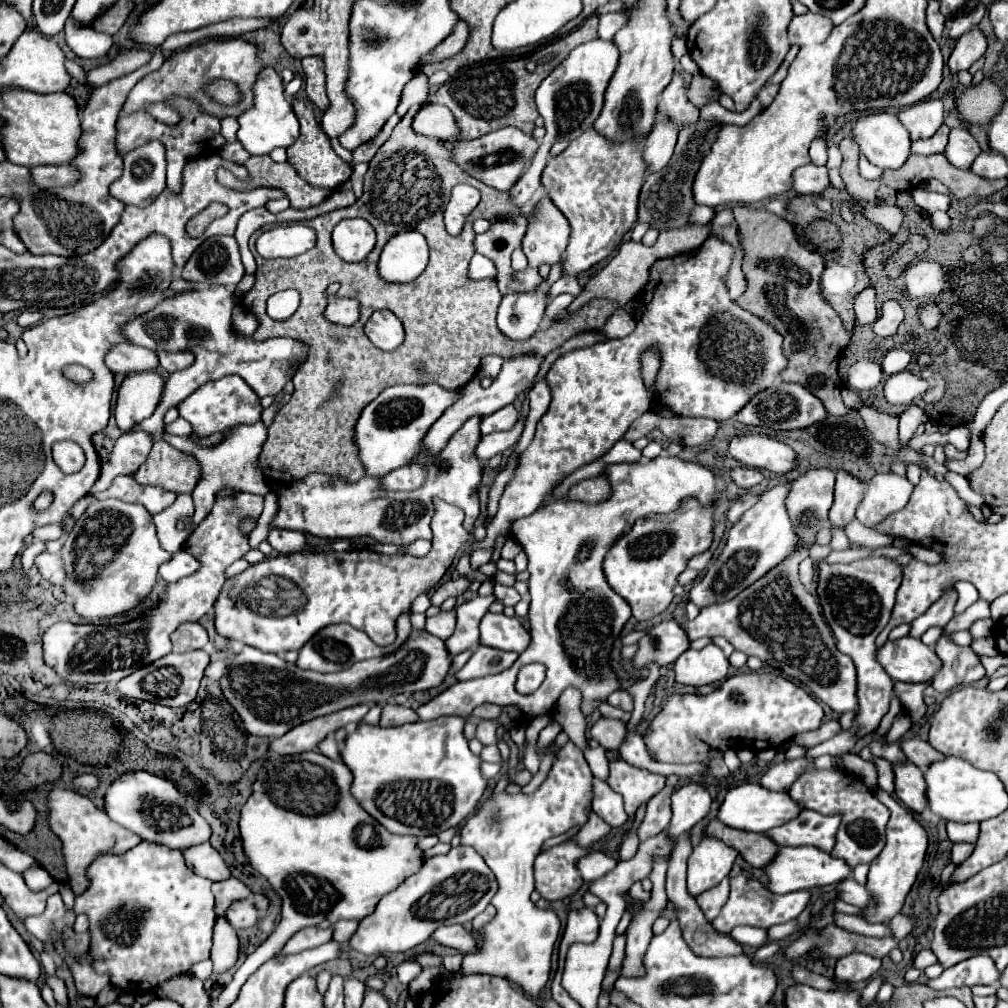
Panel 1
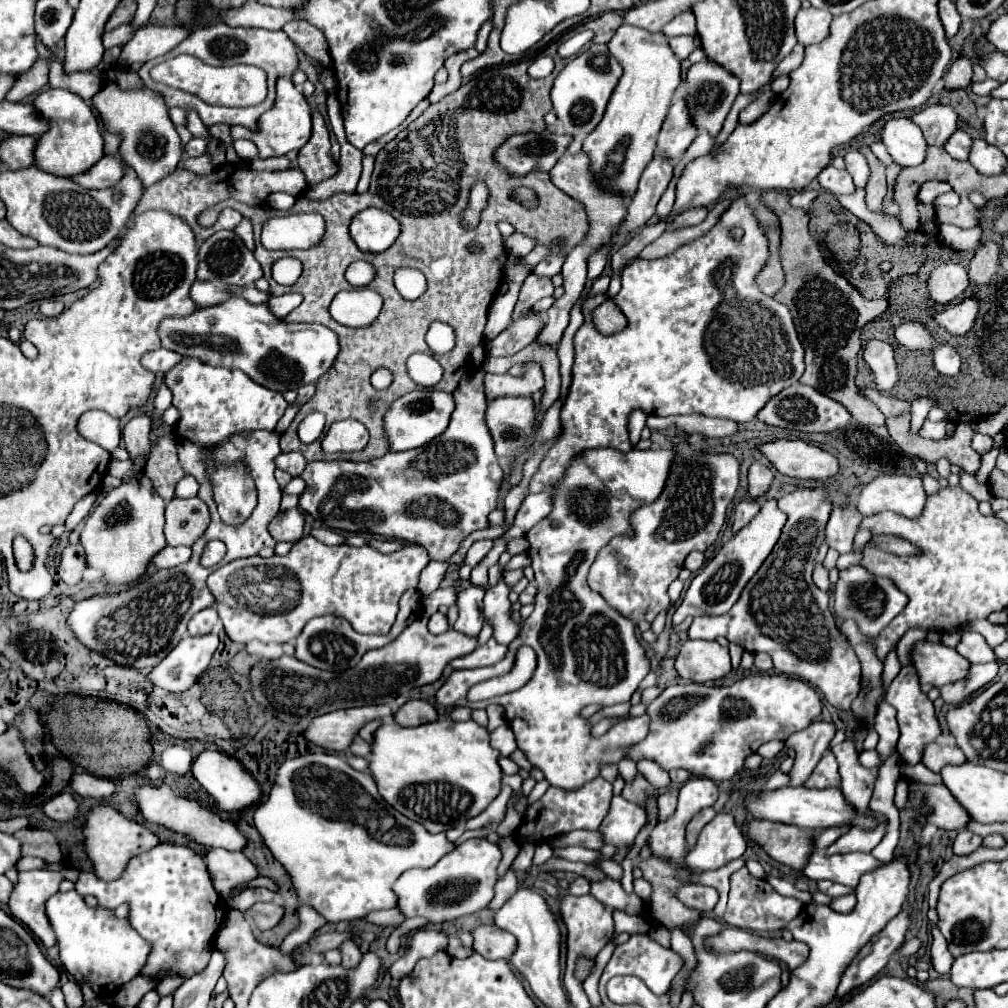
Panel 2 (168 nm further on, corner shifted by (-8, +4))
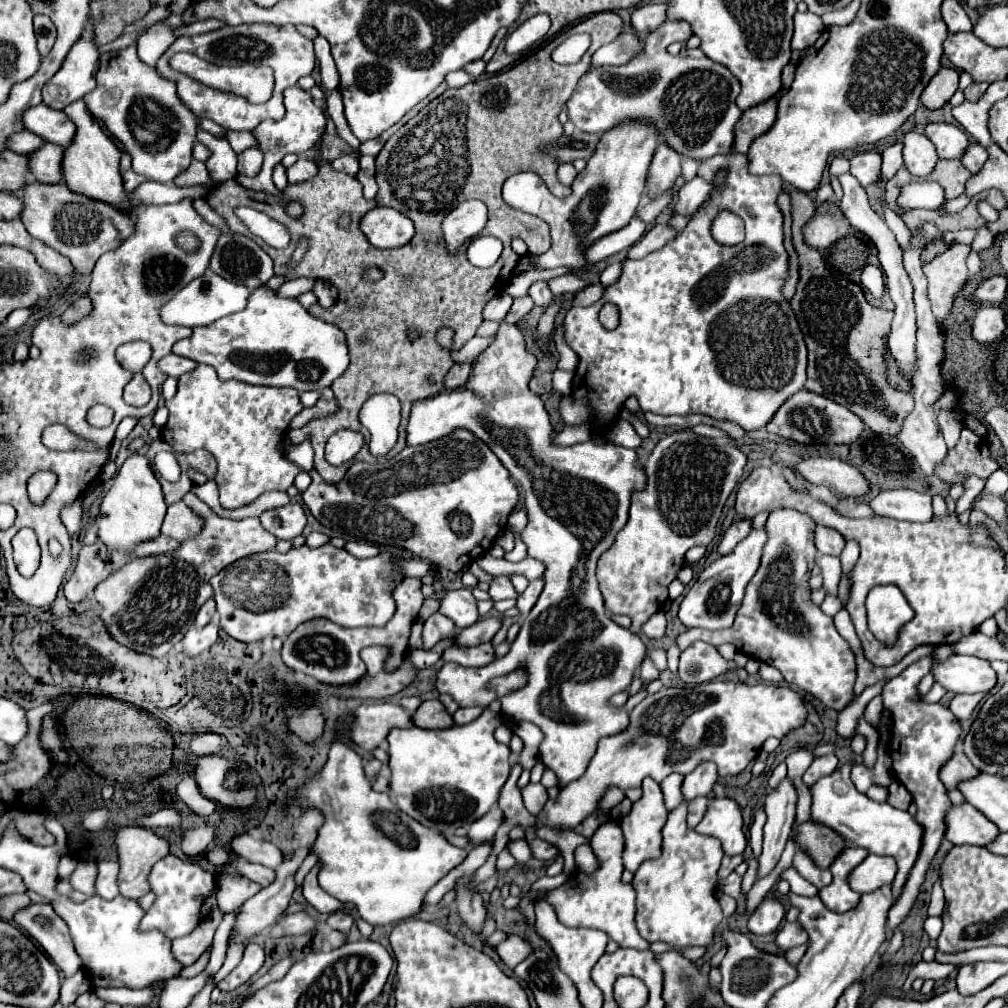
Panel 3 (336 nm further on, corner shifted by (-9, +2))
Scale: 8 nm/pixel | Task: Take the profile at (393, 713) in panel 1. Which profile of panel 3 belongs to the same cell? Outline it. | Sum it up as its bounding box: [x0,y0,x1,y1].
[413,700,453,728]

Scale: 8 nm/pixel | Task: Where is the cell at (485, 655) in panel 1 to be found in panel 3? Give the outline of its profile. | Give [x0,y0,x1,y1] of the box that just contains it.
[443,642,495,668]

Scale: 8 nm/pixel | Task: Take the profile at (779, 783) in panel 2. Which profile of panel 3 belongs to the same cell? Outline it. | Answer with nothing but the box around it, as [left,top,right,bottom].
[749,808,765,858]

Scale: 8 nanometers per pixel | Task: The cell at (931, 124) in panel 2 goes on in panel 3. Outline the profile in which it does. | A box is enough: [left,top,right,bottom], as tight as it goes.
[925,122,969,158]

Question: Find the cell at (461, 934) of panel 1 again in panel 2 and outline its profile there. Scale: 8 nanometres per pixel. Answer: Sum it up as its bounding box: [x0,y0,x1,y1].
[474,926,516,960]

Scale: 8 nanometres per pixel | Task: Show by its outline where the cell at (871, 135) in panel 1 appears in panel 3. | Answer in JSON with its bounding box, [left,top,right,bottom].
[899,132,939,178]

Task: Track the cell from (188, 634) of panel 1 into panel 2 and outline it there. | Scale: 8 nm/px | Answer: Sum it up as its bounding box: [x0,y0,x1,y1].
[188,606,218,636]

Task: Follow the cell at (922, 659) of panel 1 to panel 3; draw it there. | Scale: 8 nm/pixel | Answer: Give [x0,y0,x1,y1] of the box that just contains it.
[931,654,997,694]

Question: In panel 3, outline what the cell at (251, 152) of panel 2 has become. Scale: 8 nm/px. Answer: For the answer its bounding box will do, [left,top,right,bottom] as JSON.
[237,148,263,176]

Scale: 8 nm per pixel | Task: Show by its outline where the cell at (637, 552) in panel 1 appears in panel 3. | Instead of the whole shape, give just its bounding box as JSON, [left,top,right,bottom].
[597,430,747,632]

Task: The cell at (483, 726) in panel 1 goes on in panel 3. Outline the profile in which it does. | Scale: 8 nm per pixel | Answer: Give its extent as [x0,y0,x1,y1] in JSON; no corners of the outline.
[453,708,481,724]

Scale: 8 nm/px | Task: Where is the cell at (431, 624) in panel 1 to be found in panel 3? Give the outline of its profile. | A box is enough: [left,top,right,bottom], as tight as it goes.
[423,612,455,650]

